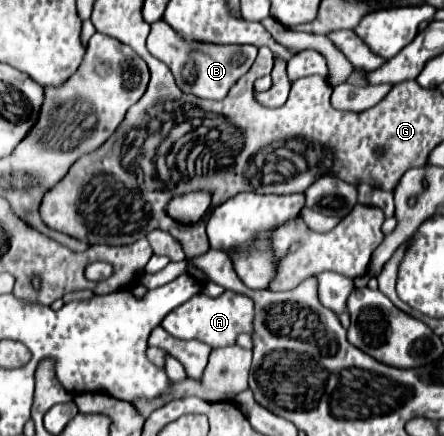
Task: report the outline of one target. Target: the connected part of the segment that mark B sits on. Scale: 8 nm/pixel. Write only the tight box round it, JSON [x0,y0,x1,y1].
[147,21,257,101]

